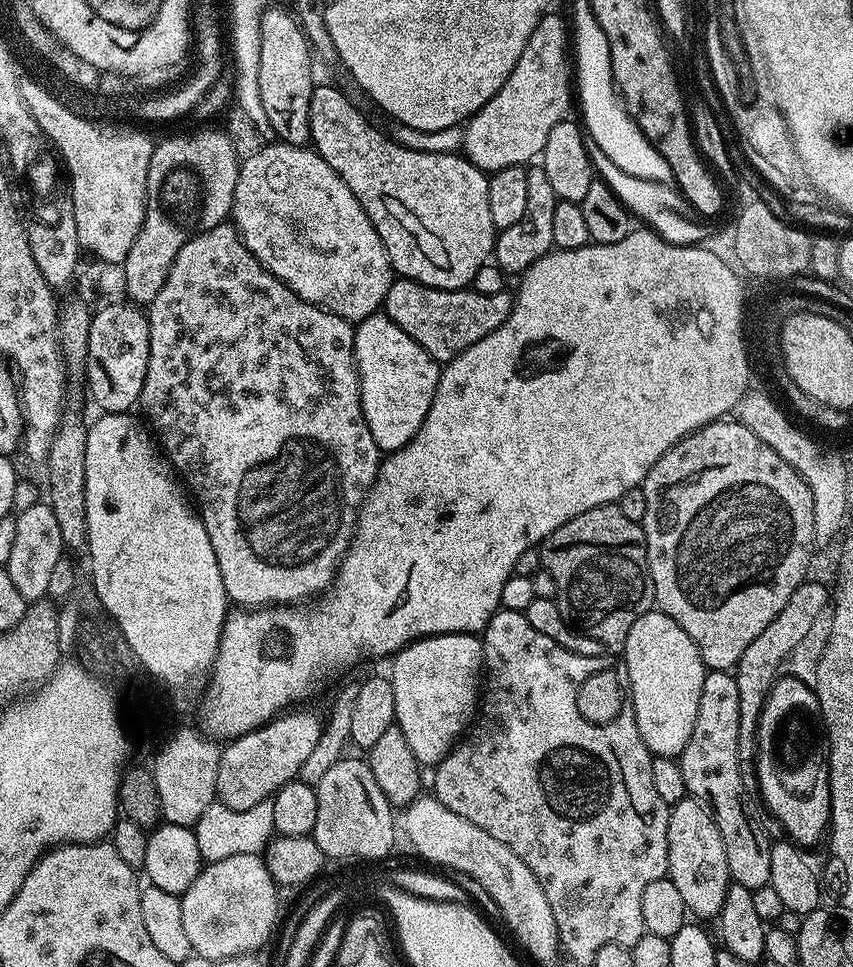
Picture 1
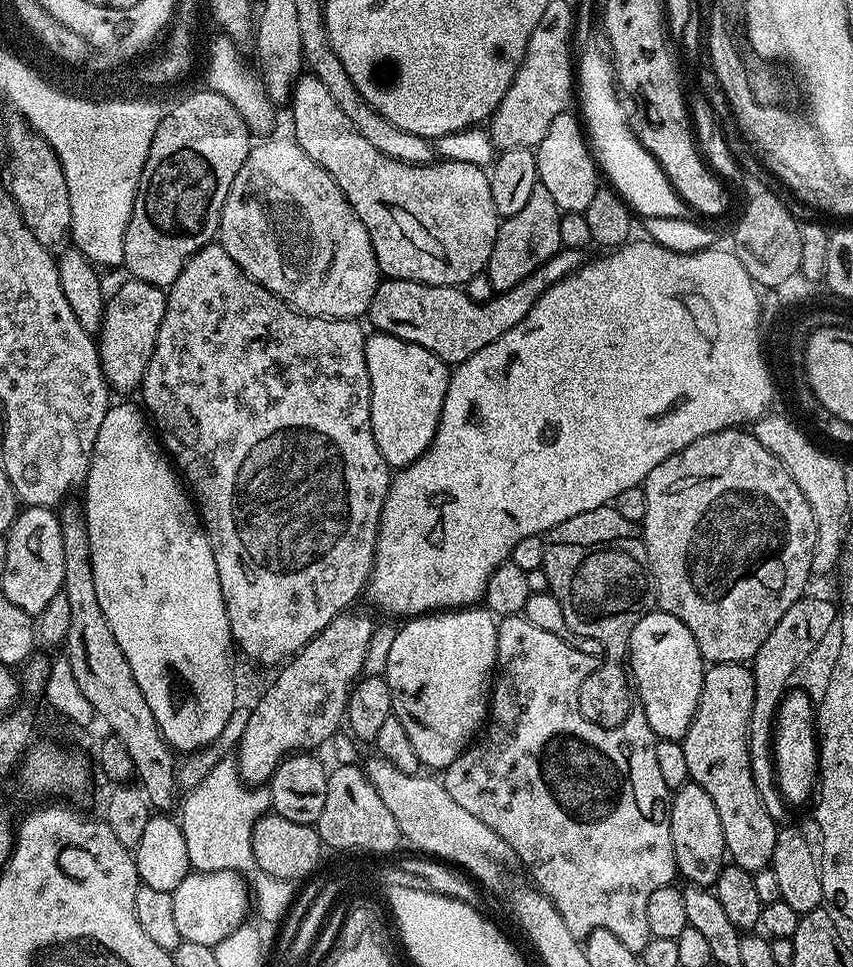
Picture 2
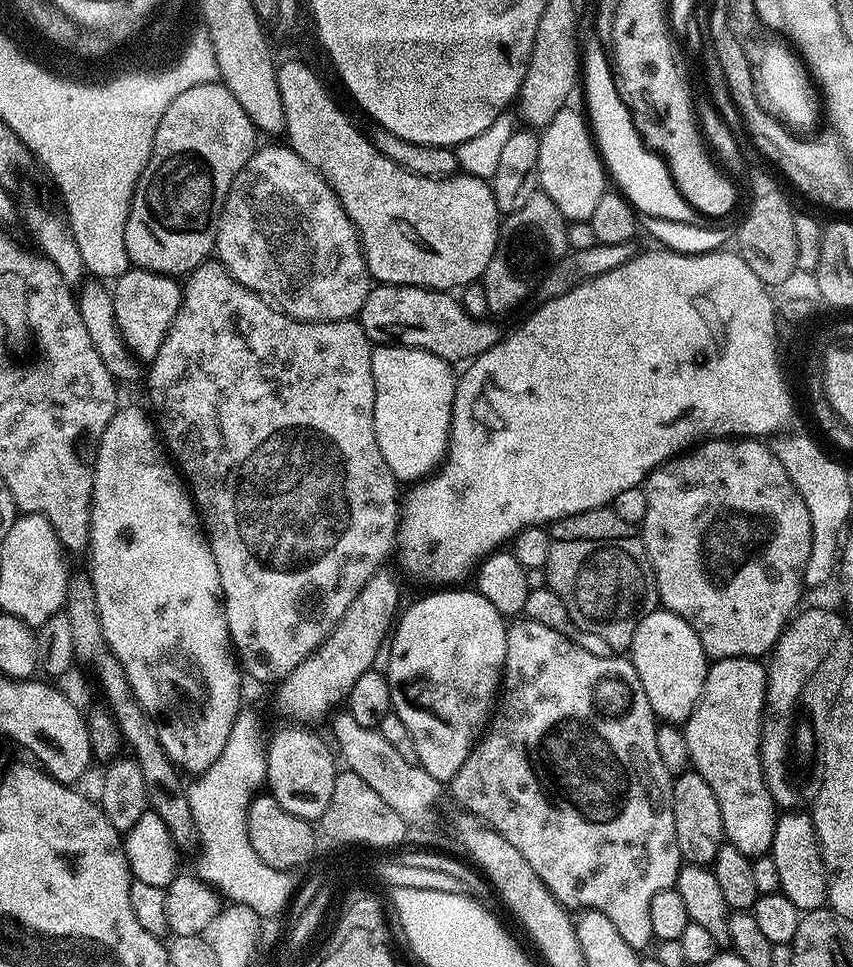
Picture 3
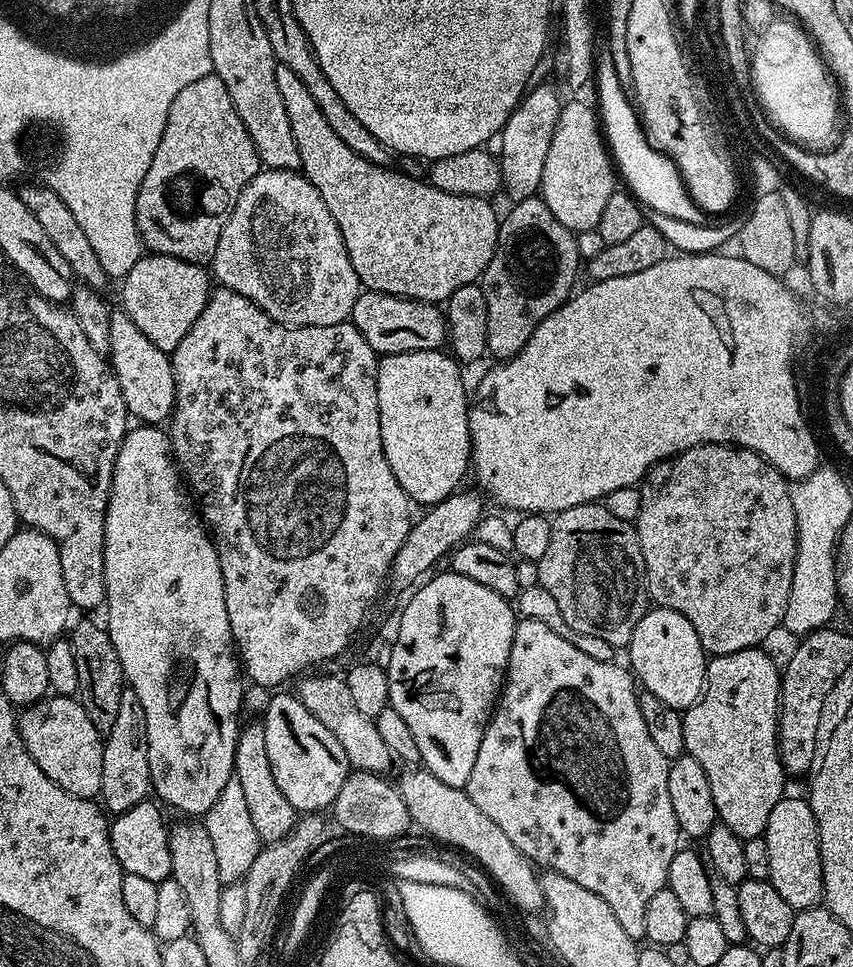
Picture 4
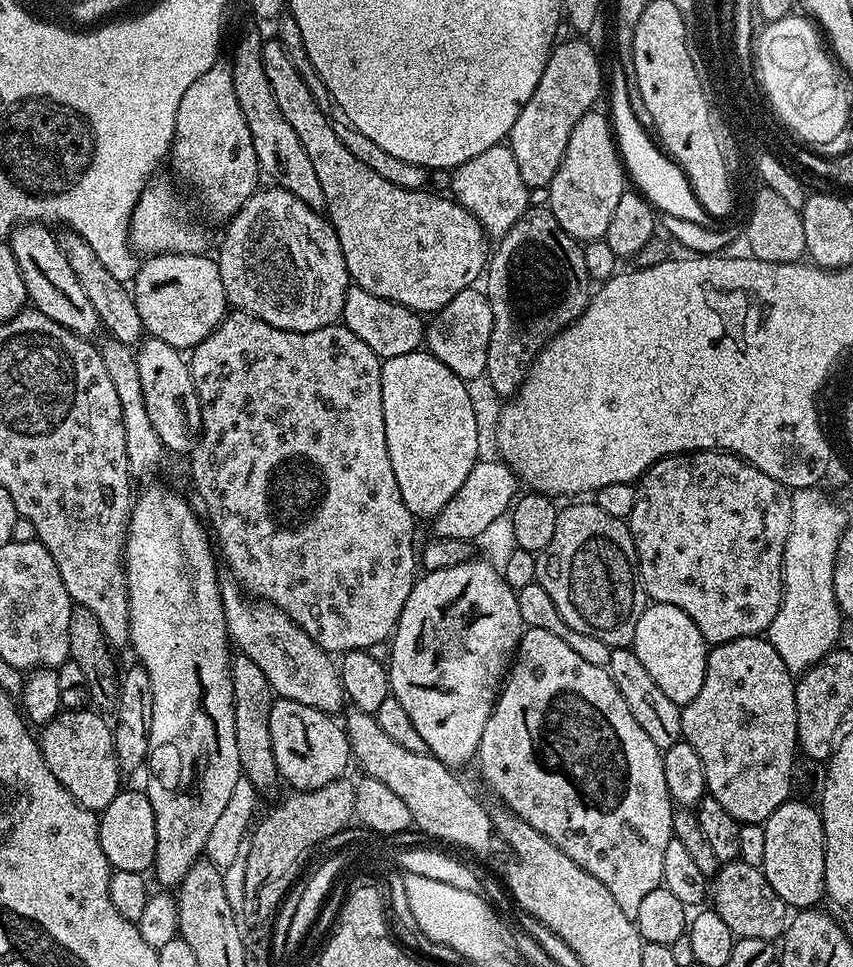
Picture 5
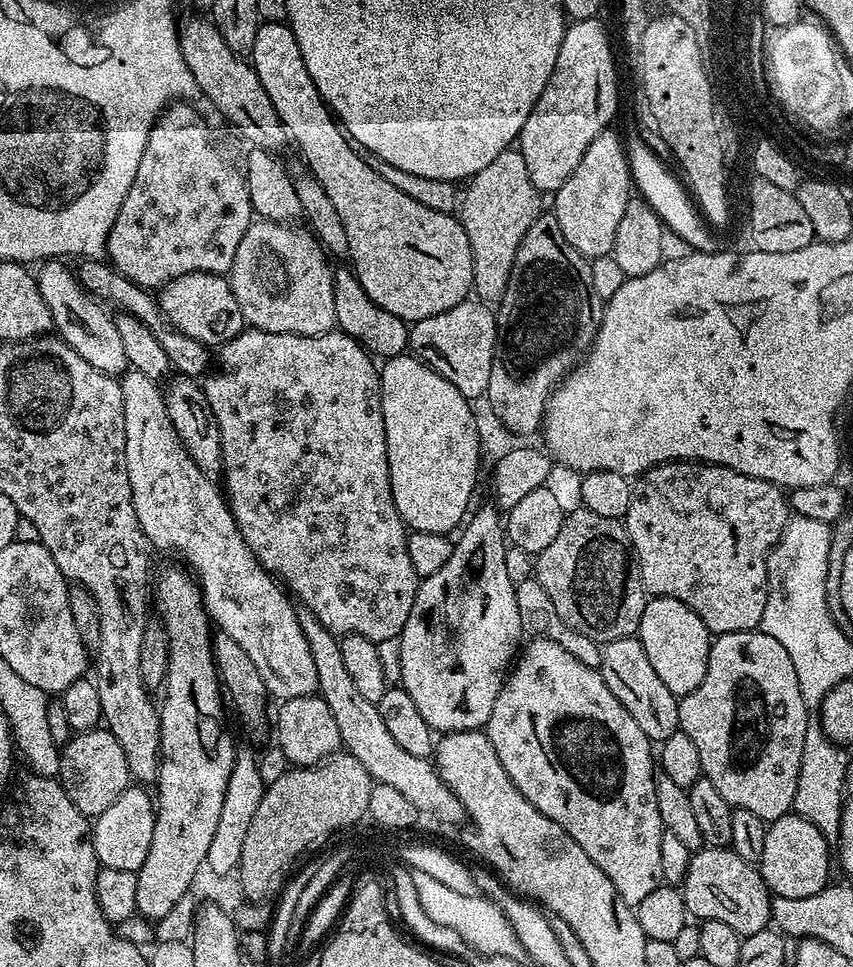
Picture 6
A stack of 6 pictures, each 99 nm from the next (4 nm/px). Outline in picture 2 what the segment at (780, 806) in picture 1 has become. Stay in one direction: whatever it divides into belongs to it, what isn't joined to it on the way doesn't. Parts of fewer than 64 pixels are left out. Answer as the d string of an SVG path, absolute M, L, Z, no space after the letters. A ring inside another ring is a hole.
M789 689L776 712L772 750L775 754L774 781L777 792L785 803L802 804L811 799L819 777L819 741L816 727L816 706L802 690ZM812 792L812 793L811 793Z

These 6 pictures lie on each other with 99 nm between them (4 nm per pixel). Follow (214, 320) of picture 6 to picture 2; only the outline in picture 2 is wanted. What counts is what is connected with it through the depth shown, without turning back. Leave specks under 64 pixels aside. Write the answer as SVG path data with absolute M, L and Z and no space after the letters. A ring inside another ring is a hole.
M131 278L116 293L107 297L104 305L104 326L98 333L100 365L108 379L109 389L133 392L144 382L146 366L154 354L158 330L166 314L168 297L165 289L150 282Z

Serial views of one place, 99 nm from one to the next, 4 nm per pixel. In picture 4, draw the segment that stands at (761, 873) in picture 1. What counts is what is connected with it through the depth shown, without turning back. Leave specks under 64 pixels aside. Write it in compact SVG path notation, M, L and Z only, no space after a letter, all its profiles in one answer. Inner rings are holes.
M763 647L747 648L746 650L738 650L734 654L722 654L721 656L713 656L707 661L704 670L704 691L700 694L700 699L683 713L684 718L684 751L687 755L698 758L702 770L706 774L707 780L710 781L710 795L714 797L714 806L716 807L716 815L719 823L730 826L730 830L734 830L734 834L738 834L740 840L749 840L755 836L763 836L766 830L766 822L770 822L770 813L774 811L774 806L778 806L778 802L783 800L786 795L784 789L784 780L786 781L786 773L782 762L780 761L780 673L781 669L776 668L776 664L770 657L764 653Z

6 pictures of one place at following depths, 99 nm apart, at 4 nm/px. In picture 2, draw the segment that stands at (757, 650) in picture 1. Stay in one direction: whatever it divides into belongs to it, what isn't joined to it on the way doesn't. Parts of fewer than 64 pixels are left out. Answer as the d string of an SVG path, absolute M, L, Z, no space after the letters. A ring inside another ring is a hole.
M805 594L798 602L794 602L794 606L790 606L790 610L786 610L786 614L782 614L778 626L770 630L770 638L766 638L762 646L758 646L758 654L750 661L754 678L754 710L750 710L748 749L750 770L757 782L772 782L776 779L772 737L777 708L792 684L792 675L803 666L804 659L827 638L828 631L833 631L835 622L833 604Z

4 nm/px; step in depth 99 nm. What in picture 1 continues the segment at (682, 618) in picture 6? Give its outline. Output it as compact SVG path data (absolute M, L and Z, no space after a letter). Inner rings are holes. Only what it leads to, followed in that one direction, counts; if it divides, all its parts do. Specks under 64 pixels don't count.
M653 610L642 614L634 622L634 626L630 626L622 653L622 668L626 673L626 687L632 693L632 705L642 742L653 756L679 757L686 742L690 742L694 718L698 714L698 698L702 698L706 669L698 654L698 646L690 642L690 634L686 634L686 630L682 630L682 626L674 622L674 618L670 618L665 612Z

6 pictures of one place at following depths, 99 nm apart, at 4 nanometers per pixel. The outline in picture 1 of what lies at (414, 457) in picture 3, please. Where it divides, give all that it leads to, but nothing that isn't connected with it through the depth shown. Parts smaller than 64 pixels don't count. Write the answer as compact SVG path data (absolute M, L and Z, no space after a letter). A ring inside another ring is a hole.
M383 314L368 316L355 325L352 356L360 379L360 409L374 442L384 454L405 448L418 434L426 414L430 414L441 365L406 330Z

